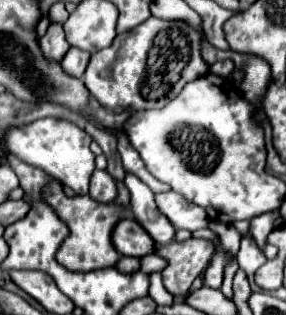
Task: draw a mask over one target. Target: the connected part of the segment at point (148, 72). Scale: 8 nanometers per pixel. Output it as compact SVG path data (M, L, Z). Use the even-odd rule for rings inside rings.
M150 18L130 32L118 34L114 44L94 52L82 76L90 94L114 112L136 112L146 108L160 108L172 100L184 84L208 72L200 56L200 34L184 22L168 22Z

